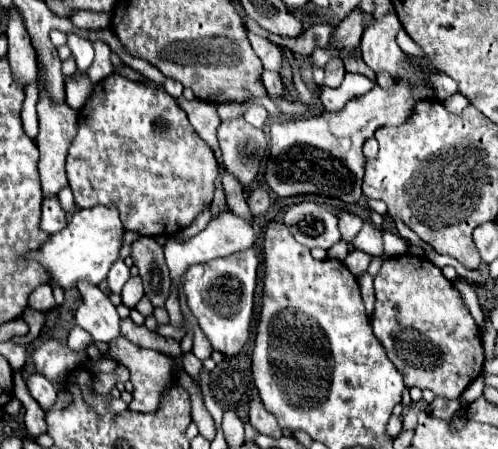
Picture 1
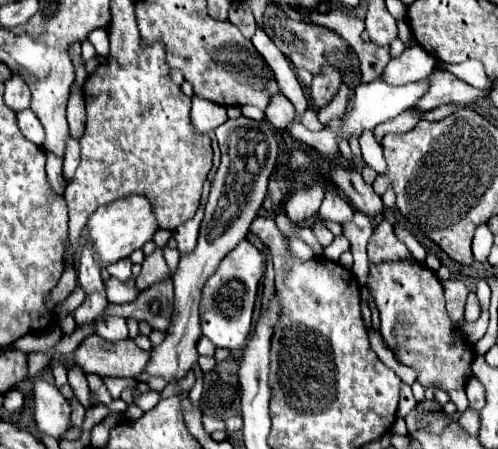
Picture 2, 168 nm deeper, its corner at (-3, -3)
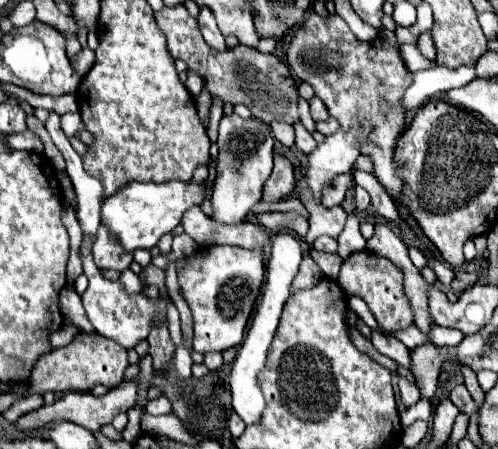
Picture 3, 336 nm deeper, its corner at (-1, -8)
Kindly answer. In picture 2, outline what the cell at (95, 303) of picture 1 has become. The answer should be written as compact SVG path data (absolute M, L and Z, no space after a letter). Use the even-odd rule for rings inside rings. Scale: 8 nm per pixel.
M82 231L82 237L84 237L84 245L82 245L82 255L80 255L80 263L78 263L78 285L86 291L86 295L90 295L96 291L104 291L106 285L100 277L100 265L92 259L86 231Z

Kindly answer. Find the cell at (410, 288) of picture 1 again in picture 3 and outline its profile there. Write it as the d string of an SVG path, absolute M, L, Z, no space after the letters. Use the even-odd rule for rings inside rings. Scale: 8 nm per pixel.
M370 250L354 252L344 260L336 282L346 294L362 298L384 330L392 332L392 330L408 328L414 324L412 308L410 308L408 298L402 288L402 272L390 260L386 260L382 256L374 256L374 252L370 252Z

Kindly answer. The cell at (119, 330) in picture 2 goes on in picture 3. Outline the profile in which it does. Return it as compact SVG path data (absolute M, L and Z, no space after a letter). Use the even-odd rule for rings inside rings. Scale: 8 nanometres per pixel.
M66 284L60 292L60 312L64 318L68 318L72 324L76 324L82 332L94 332L92 324L86 320L85 310L81 296L74 290L74 284Z

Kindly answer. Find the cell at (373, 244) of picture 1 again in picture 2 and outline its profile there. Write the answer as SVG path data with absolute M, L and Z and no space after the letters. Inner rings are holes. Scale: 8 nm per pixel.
M354 213L354 219L350 223L344 225L344 235L350 241L350 251L354 255L354 267L352 273L356 275L358 283L364 285L366 277L368 277L368 257L366 257L366 247L370 243L370 237L374 233L374 225L370 221L370 217L366 217L364 213Z

